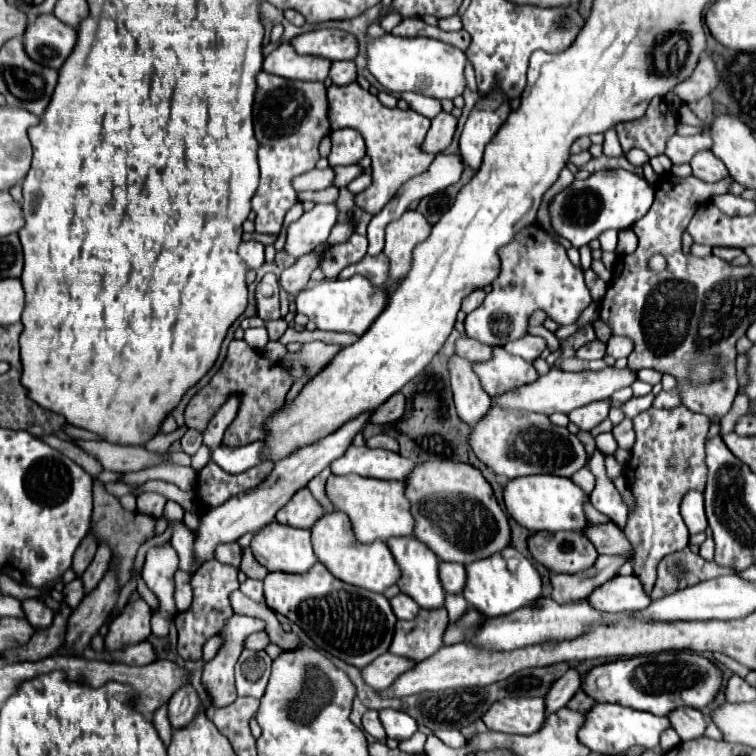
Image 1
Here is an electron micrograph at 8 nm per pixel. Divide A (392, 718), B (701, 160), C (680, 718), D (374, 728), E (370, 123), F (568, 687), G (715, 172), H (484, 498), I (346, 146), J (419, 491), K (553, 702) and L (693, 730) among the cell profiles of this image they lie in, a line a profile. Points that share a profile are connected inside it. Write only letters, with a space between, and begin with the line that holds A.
A
B G
C L
D
E
F K
H J
I

